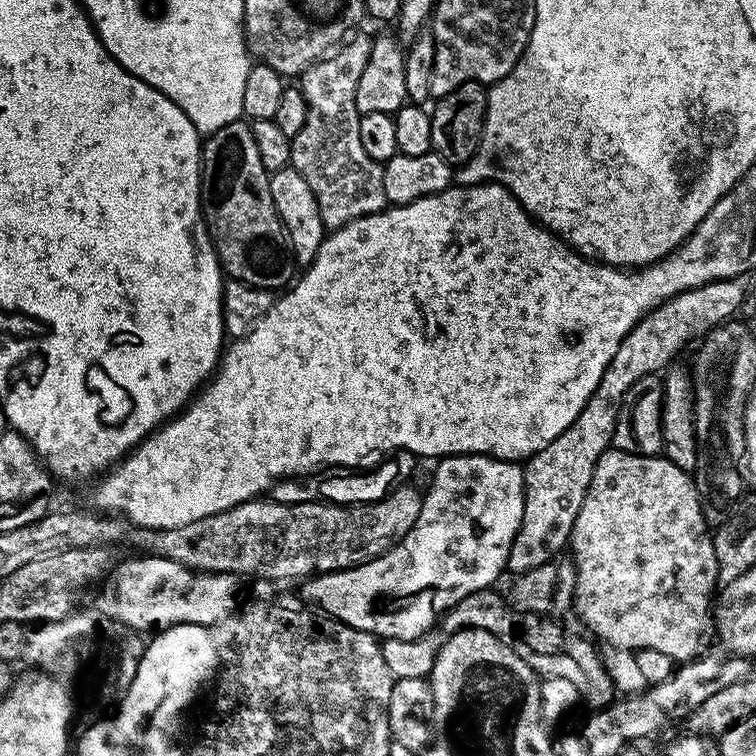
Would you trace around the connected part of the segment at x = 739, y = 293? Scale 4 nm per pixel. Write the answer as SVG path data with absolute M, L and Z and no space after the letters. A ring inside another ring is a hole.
M740 278L715 280L680 292L674 298L662 302L652 312L647 312L628 331L614 358L610 358L594 394L590 394L578 418L574 418L574 422L570 422L570 426L566 426L566 430L562 430L554 442L527 457L523 465L522 522L508 555L507 571L512 572L513 577L535 570L537 566L553 563L561 555L559 552L569 547L572 527L588 493L598 458L602 458L611 445L616 409L626 390L630 390L638 378L663 373L673 363L672 358L694 336L701 337L711 332L716 325L733 319L744 304L744 282Z

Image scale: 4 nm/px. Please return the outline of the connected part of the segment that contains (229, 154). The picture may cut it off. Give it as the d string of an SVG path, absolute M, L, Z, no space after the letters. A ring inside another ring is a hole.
M235 120L203 141L200 213L204 215L208 238L220 259L223 275L254 288L277 290L293 279L294 261L284 234L284 223L270 194L269 175L258 155L251 123Z

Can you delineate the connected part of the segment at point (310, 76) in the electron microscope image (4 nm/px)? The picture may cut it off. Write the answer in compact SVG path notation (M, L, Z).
M355 36L341 43L324 59L315 60L298 77L298 87L304 92L308 113L302 130L292 137L291 167L296 168L298 174L306 178L310 190L314 190L322 222L329 231L336 231L363 216L382 212L388 204L382 185L381 161L366 154L358 135L361 118L356 105L358 78L362 78L362 70L366 70L373 37Z

